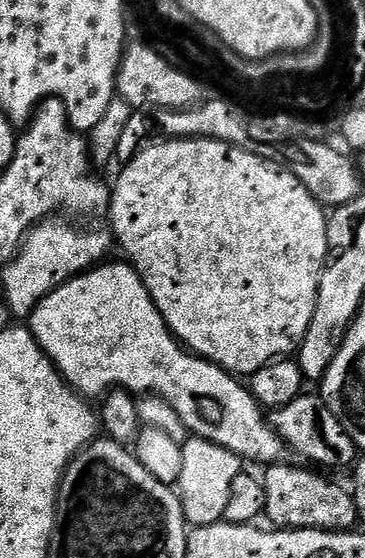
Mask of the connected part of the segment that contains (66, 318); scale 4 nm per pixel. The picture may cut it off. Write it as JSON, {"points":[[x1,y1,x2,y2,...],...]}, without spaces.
{"points":[[102,262,89,271,82,272,81,275,74,277,72,280,66,281,53,289,49,295,42,298,38,302,37,307,27,320,27,327,33,336,39,342,39,346,45,351,45,355,51,358,51,362,57,369,61,371,61,376,68,381,69,385,75,391,80,392,86,398,101,398,114,388,124,388,126,392,134,394,152,394,162,400,167,401,174,410,179,414,179,418,185,423,193,436,202,436,205,440,215,440,224,448,232,448,238,456,246,461,258,460,261,466,271,464,280,464,286,459,287,445,282,440,279,433,274,430,272,423,267,419,266,413,263,411,257,399,253,397,252,391,248,387,245,388,238,377,228,373,224,368,220,368,218,364,210,364,208,360,186,350,179,343,176,336,169,331,165,324,165,319,161,316,161,311,155,306,155,302,151,298,151,294,147,290,147,286,141,281,141,276,137,273,137,269,128,262,120,262,121,264,109,264,110,262]]}

